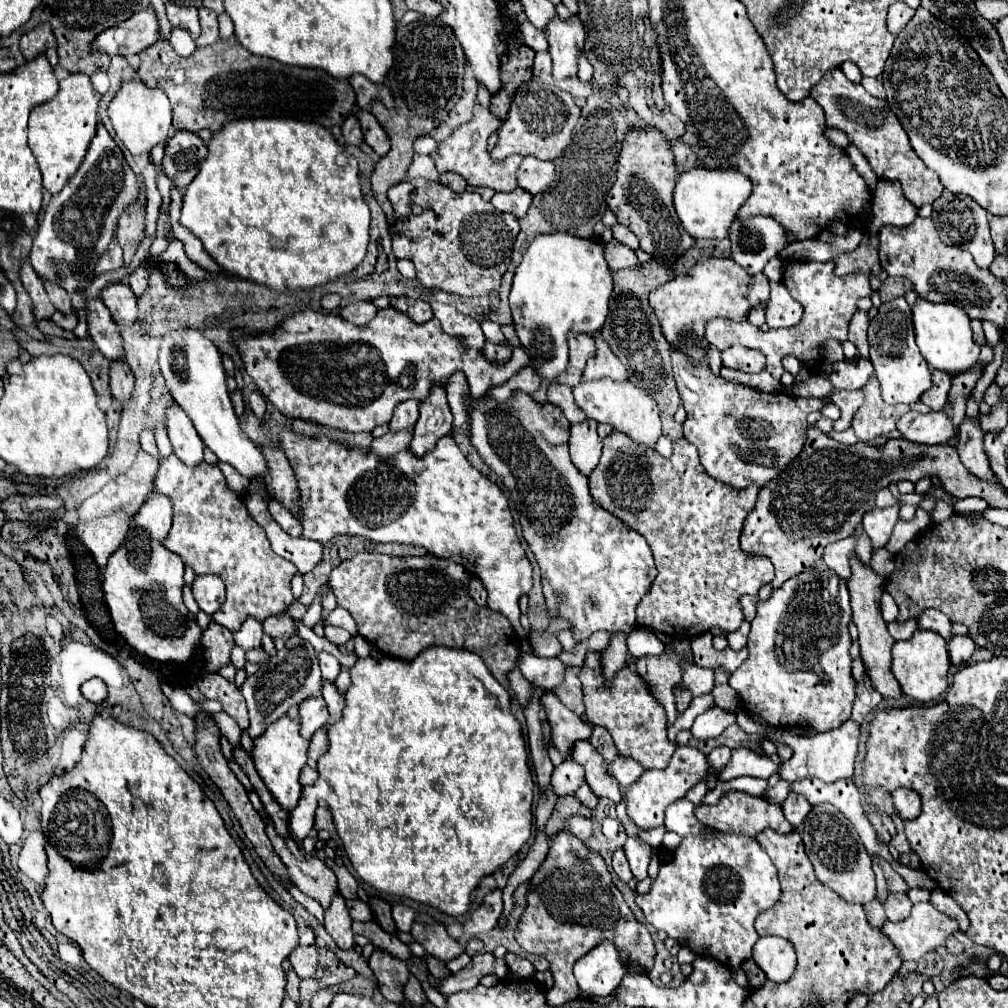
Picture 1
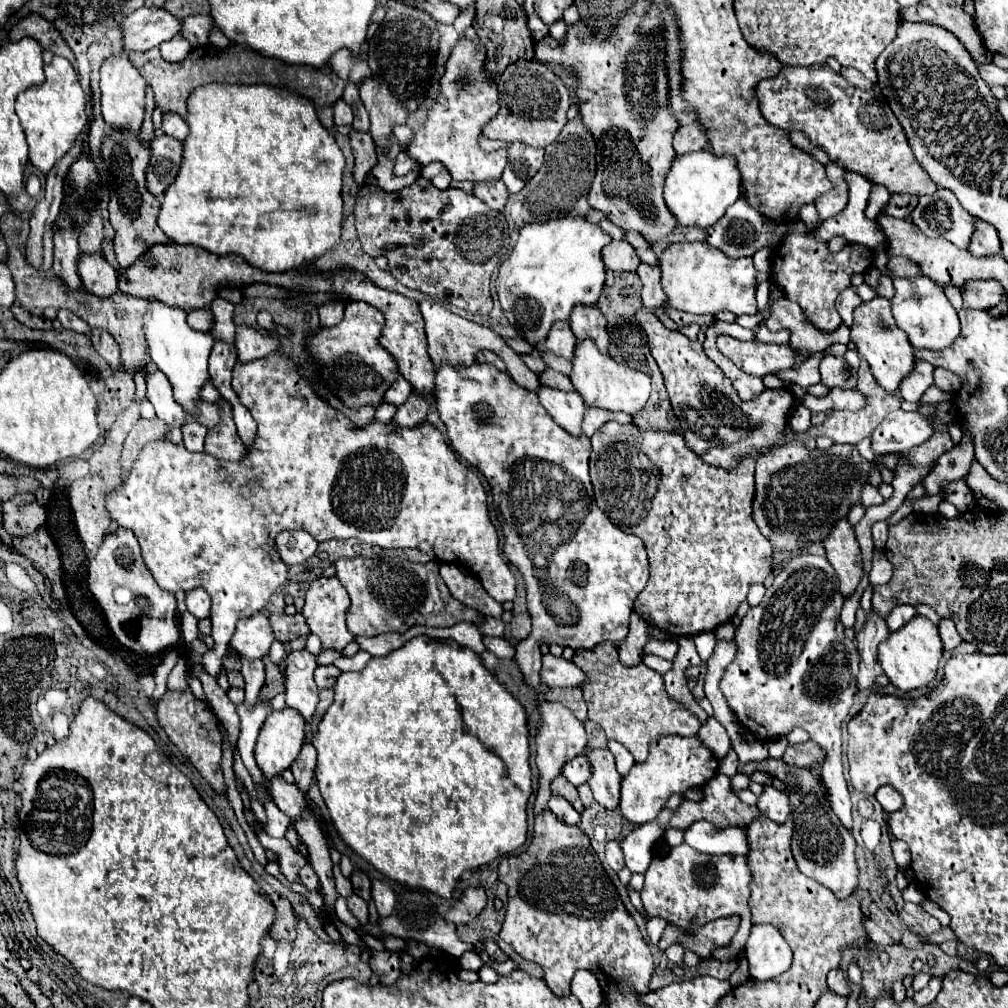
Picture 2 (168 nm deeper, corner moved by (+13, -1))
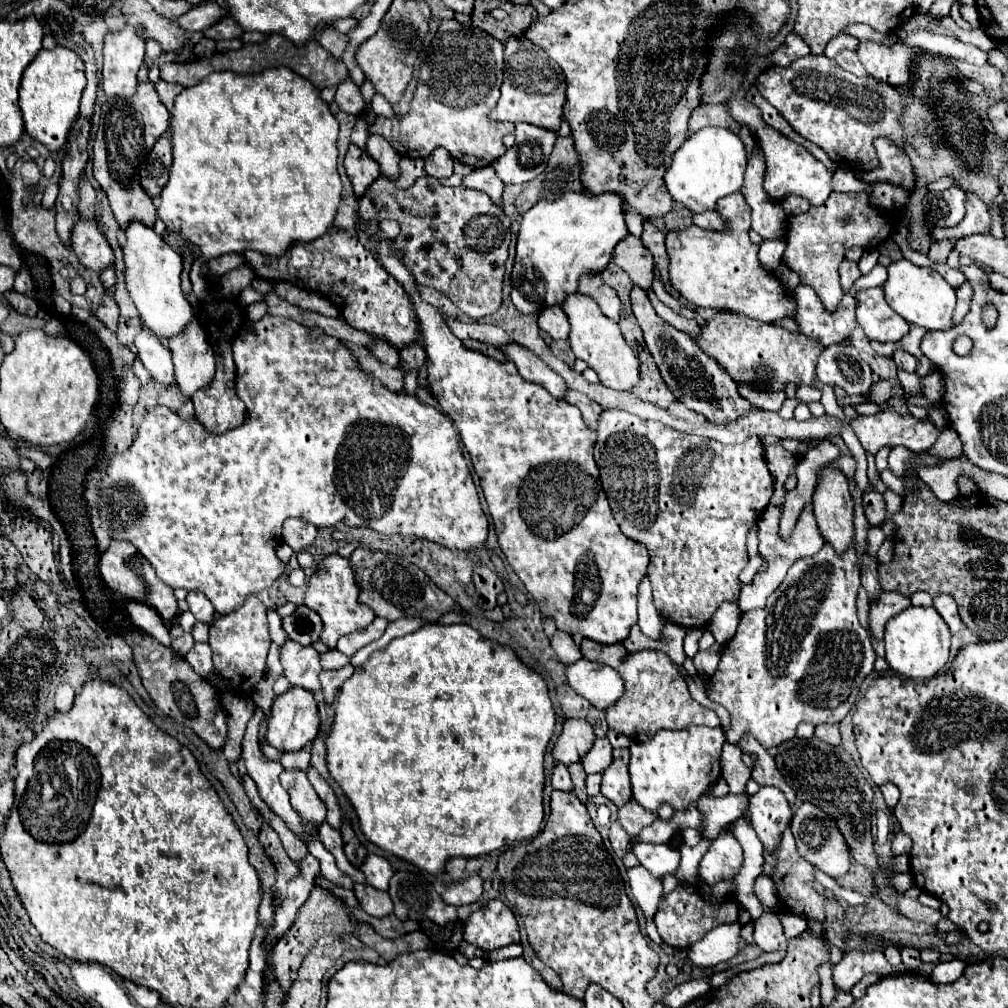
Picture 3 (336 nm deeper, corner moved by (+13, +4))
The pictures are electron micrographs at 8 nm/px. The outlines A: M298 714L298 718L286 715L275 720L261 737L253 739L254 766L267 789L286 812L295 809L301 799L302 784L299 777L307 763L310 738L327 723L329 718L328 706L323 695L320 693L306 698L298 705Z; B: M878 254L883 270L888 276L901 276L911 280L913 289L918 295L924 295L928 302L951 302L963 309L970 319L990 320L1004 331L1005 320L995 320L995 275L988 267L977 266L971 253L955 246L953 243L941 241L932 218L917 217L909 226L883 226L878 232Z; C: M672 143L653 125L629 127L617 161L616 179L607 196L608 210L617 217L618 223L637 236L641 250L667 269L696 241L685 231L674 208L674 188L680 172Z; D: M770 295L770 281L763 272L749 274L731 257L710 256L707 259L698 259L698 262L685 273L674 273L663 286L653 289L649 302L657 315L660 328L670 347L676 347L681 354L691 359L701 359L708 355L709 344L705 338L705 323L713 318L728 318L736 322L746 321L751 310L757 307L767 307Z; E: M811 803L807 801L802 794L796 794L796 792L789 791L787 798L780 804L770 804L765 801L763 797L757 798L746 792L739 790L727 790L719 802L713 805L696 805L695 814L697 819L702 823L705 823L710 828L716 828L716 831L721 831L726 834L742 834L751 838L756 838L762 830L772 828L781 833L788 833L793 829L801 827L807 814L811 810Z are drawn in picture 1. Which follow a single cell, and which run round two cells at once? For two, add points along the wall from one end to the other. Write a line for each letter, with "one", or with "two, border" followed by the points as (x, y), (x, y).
A: two, border (299, 718), (299, 732), (309, 740)
B: one
C: one
D: one
E: two, border (780, 805), (782, 814), (794, 828)

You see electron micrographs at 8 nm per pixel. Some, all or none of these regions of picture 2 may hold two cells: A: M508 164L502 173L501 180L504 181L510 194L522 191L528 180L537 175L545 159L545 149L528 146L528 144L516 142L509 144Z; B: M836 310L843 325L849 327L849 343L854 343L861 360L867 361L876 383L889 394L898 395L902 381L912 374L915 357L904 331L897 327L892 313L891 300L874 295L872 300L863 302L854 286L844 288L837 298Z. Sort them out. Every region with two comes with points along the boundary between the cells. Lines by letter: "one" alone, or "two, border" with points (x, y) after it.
A: one
B: two, border (862, 301), (853, 310), (850, 327)

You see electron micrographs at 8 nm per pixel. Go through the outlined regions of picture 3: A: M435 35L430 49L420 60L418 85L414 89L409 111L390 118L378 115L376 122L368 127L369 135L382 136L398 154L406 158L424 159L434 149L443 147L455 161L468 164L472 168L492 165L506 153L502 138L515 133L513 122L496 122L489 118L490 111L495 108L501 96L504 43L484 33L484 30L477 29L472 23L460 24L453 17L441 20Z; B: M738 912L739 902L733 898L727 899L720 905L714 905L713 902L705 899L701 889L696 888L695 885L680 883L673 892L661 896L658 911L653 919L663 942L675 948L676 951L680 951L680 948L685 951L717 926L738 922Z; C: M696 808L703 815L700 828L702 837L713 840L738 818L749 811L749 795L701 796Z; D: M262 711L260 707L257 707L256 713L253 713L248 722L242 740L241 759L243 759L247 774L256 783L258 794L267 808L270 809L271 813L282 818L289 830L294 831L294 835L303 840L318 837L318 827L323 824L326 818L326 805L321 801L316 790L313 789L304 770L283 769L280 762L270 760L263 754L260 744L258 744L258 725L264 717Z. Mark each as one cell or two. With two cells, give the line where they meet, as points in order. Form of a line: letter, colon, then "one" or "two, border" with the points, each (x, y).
A: one
B: one
C: one
D: two, border (283, 769), (278, 779), (287, 792), (291, 805), (302, 820), (317, 828)

